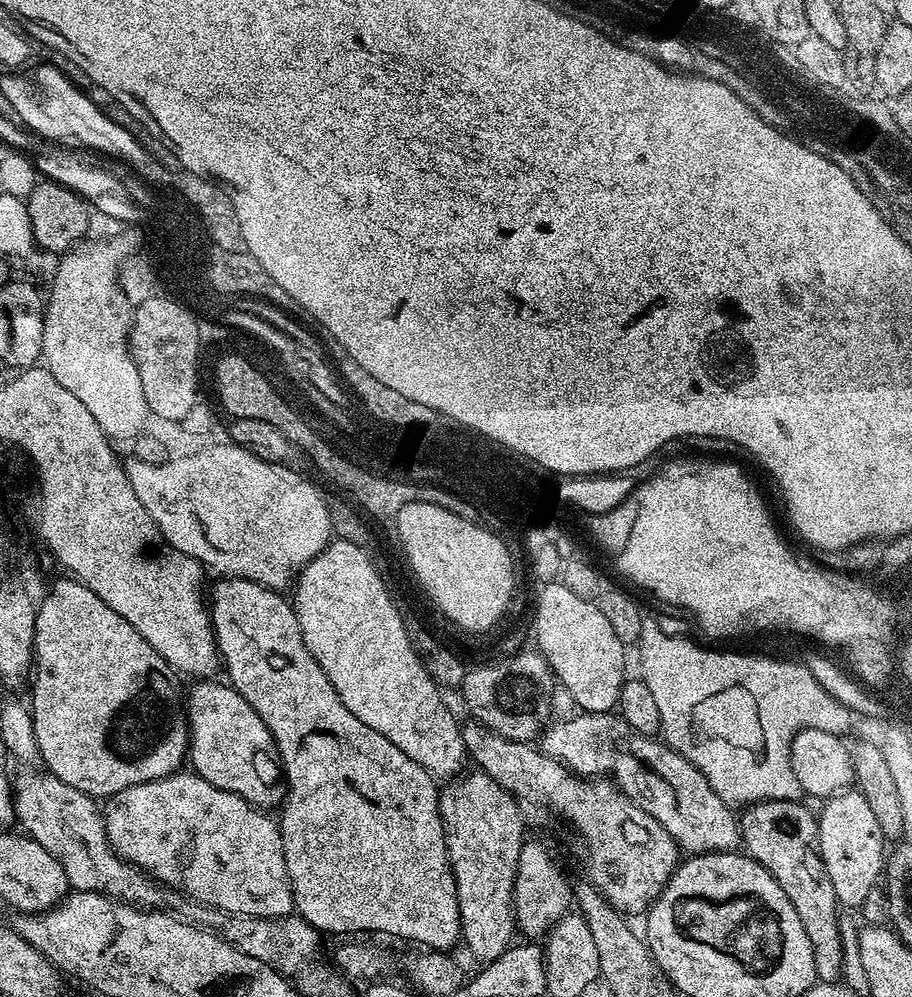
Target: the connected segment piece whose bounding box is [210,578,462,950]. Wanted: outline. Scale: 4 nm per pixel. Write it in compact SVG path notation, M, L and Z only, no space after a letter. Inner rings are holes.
M235 578L217 579L217 584L210 588L210 615L212 627L216 634L216 649L220 652L223 667L228 668L227 683L266 722L270 734L276 743L276 754L282 765L282 775L286 781L286 795L282 801L284 813L278 816L282 850L286 858L286 874L288 885L292 888L292 906L295 915L301 916L310 926L314 926L322 934L333 932L336 936L344 936L347 932L385 932L388 936L397 936L400 940L413 940L416 944L424 944L428 950L452 950L455 944L461 943L460 911L458 910L458 890L454 882L454 874L448 857L448 847L444 837L444 823L440 817L440 788L437 781L425 768L418 766L390 738L378 734L378 730L370 730L366 722L358 722L346 706L342 706L342 698L330 686L322 666L314 662L310 650L302 642L302 634L298 626L296 610L287 599L284 600L279 591L267 588L258 582L237 580Z

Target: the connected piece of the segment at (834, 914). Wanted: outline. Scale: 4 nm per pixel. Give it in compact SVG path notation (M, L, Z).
M759 800L756 804L747 805L739 813L738 819L743 851L753 860L757 860L775 878L778 886L782 886L786 898L790 898L790 906L798 910L798 918L802 918L806 938L810 938L810 950L814 950L814 970L817 981L839 981L843 970L843 950L839 936L839 922L842 916L834 894L834 882L830 882L830 874L826 874L826 866L820 857L820 826L814 812L811 812L804 802Z

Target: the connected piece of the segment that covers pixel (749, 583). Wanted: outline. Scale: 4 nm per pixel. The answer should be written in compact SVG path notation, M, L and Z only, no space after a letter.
M665 463L664 469L657 476L652 476L648 481L637 487L634 495L638 500L638 518L634 521L630 538L626 546L618 553L620 559L620 572L628 580L633 580L640 588L653 592L660 600L673 604L676 608L685 608L696 615L700 628L708 636L740 636L743 632L793 632L796 636L809 636L817 645L826 643L826 602L842 602L842 588L840 578L834 569L810 570L806 574L798 568L798 562L794 562L797 553L788 549L786 541L780 537L778 529L772 525L772 516L760 497L760 492L744 477L740 468L732 464L672 464Z

